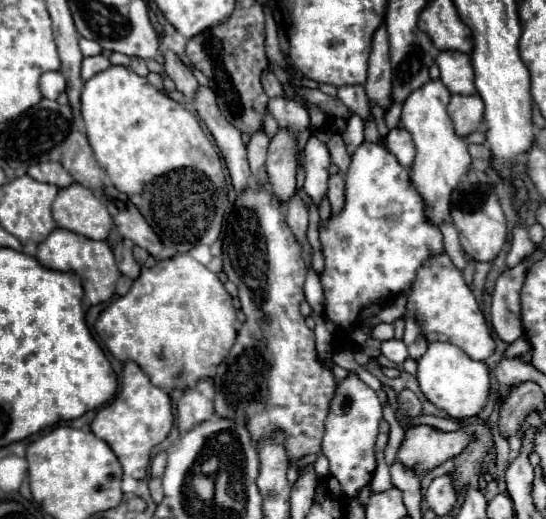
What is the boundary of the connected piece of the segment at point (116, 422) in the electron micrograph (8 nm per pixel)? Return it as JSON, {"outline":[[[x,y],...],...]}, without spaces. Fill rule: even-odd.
{"outline":[[[126,363],[122,371],[122,393],[102,407],[94,421],[92,421],[92,433],[98,435],[118,457],[124,475],[134,479],[146,479],[150,469],[150,455],[152,447],[162,443],[170,429],[172,429],[174,417],[172,417],[172,403],[164,389],[158,389],[150,383],[150,379],[144,375],[144,371],[136,363]]]}

